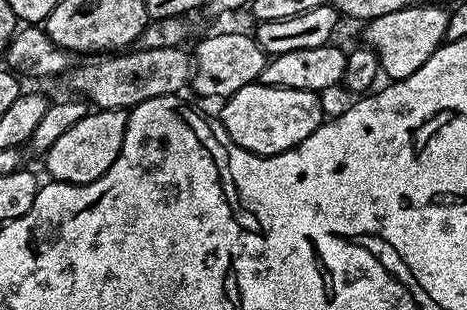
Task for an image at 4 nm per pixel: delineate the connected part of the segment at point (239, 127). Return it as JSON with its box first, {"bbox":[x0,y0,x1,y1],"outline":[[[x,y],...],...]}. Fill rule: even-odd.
{"bbox":[219,83,321,157],"outline":[[[254,83],[224,98],[219,120],[227,135],[239,147],[260,157],[279,155],[307,139],[311,131],[321,126],[321,100],[318,94],[302,89],[267,87]]]}

